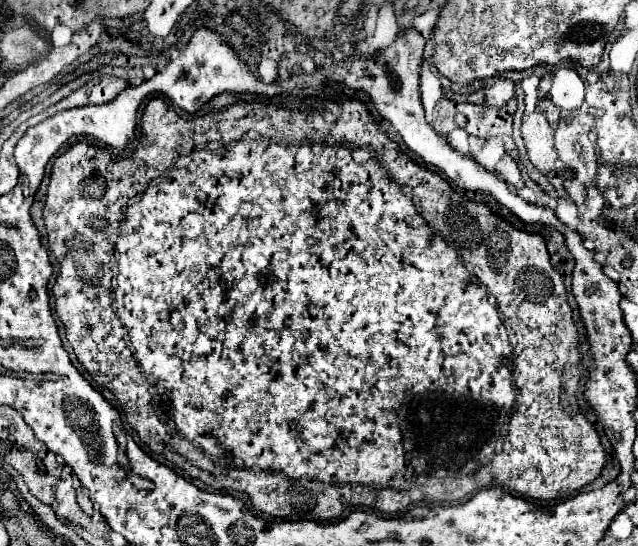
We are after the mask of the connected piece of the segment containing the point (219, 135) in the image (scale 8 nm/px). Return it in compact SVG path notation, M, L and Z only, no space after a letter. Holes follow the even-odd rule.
M153 98L144 109L140 121L140 139L136 143L134 153L112 155L104 147L76 143L54 161L46 197L48 199L44 205L44 223L48 229L48 247L60 263L60 275L52 289L56 297L56 315L58 319L76 317L74 321L62 323L66 327L66 339L70 341L78 361L98 385L110 389L116 395L120 407L126 413L128 423L140 435L142 443L146 443L154 453L164 455L192 479L200 479L216 491L228 487L236 489L240 485L244 477L242 467L232 467L226 461L232 461L234 465L242 463L248 469L252 467L252 503L264 505L266 493L262 497L262 475L258 475L256 469L260 467L260 473L262 469L268 471L268 515L280 519L298 515L298 519L326 521L338 519L348 507L358 505L374 507L384 513L400 511L424 497L420 495L420 489L416 489L416 485L434 485L444 481L448 489L448 501L464 499L466 495L476 493L480 487L490 485L506 487L508 491L514 491L528 499L564 499L576 489L582 489L584 485L592 483L606 463L606 453L602 449L600 437L592 423L580 413L580 407L576 403L576 385L580 381L578 331L572 321L572 309L566 301L562 277L550 265L550 255L544 239L540 235L514 229L508 221L492 213L486 203L468 199L466 195L454 191L448 181L442 179L438 173L414 163L406 153L400 151L396 141L392 141L384 131L380 131L366 105L360 101L312 99L300 101L290 107L252 101L234 103L218 113L208 113L204 117L184 119L178 117L178 113L169 103L160 98ZM304 107L324 107L324 115L312 115L312 111L304 111ZM484 223L492 223L490 237L488 227L484 227ZM512 409L516 411L510 421ZM164 417L168 421L172 419L176 431L180 431L186 439L182 435L176 435L176 431L172 431L172 423L168 423ZM198 437L216 439L216 455L205 453L195 443L188 443L188 439L194 441ZM254 491L260 491L256 499Z

